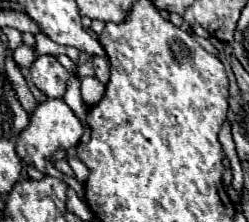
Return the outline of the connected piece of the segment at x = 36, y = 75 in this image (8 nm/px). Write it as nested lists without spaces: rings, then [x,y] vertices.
[[[40,55],[30,67],[30,79],[48,97],[62,97],[66,93],[70,73],[54,55]]]

